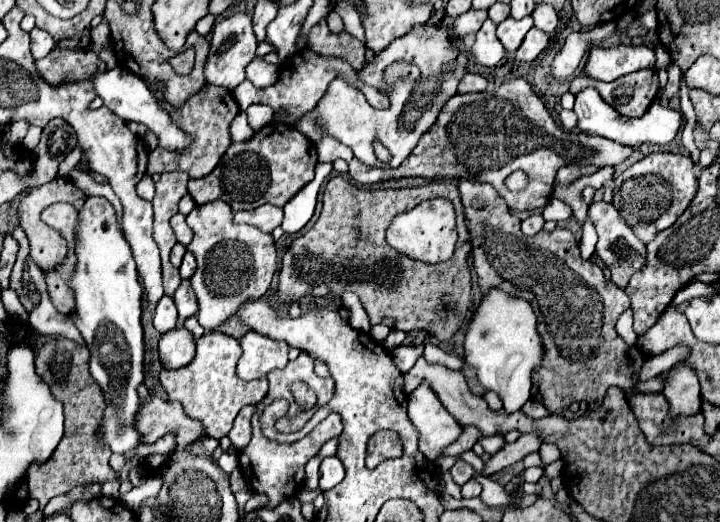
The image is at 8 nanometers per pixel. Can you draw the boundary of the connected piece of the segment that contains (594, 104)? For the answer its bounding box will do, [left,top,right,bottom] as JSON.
[573,88,681,146]

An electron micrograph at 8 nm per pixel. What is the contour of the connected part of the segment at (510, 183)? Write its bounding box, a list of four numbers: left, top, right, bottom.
[505,170,527,192]

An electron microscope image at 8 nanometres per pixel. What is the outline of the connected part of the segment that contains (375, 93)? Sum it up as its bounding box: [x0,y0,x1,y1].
[233,48,390,124]

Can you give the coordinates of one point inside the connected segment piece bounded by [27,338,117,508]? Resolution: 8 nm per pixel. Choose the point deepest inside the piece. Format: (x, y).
(61, 363)

